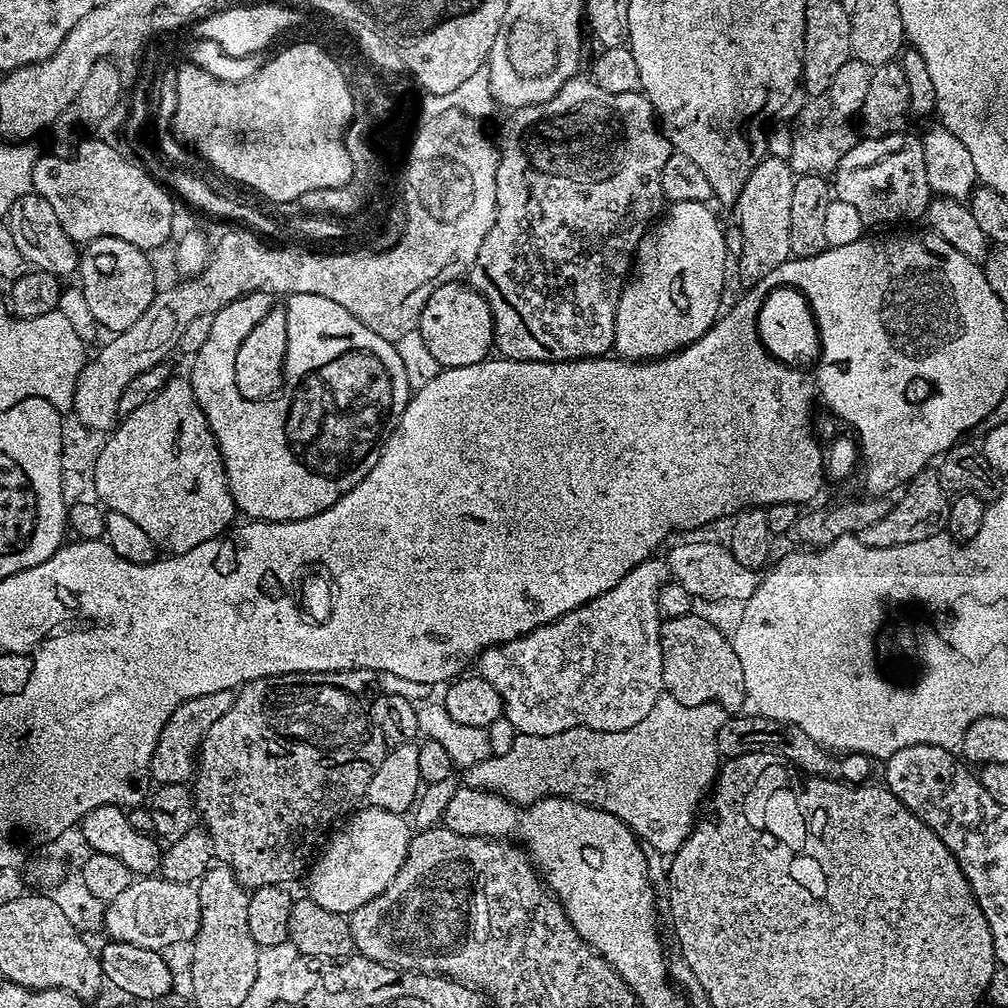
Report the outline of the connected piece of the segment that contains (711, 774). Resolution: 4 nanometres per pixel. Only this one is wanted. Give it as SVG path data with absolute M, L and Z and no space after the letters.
M661 694L658 702L654 702L654 710L650 710L638 726L630 726L630 730L599 732L589 728L571 728L562 734L549 736L516 734L506 754L490 755L484 761L463 769L462 784L466 788L495 792L517 806L527 806L547 796L564 796L592 808L601 808L618 817L653 853L661 852L664 858L668 858L679 850L682 842L688 840L713 787L722 763L720 751L716 749L716 735L718 730L722 730L725 719L724 709L717 704L682 706L682 702L673 696Z

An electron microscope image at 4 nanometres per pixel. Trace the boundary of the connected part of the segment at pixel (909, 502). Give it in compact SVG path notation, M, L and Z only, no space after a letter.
M935 467L924 468L913 480L909 480L902 495L904 497L897 504L893 503L889 507L882 522L876 522L874 526L867 527L866 530L862 530L858 534L866 546L889 548L890 546L918 542L922 538L939 536L947 529L950 496L944 492Z

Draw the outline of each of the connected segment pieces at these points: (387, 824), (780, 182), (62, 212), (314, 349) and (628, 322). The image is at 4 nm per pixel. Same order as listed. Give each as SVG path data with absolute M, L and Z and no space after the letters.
M371 806L363 808L357 809L342 828L337 827L329 835L330 840L325 841L324 850L313 861L306 878L308 898L324 910L343 916L372 901L393 881L408 854L412 837L407 819L399 813Z
M768 156L746 178L742 194L736 199L734 211L740 219L740 276L745 285L761 280L770 270L782 266L791 256L790 198L794 195L796 176L787 160Z
M81 139L70 157L37 155L32 171L32 191L50 202L58 222L62 222L62 230L66 230L77 245L113 236L145 250L160 248L168 239L173 239L174 196L149 175L147 169L132 160L127 160L114 145L104 140Z
M255 292L249 296L230 302L214 316L214 326L210 326L210 335L202 350L191 357L192 373L190 379L194 398L206 416L206 422L214 434L220 447L224 473L228 479L228 489L236 503L237 513L243 514L248 520L301 520L310 518L338 502L342 494L354 490L370 470L374 470L374 462L378 462L378 454L382 454L382 446L400 421L402 410L408 405L410 389L406 382L406 370L402 367L402 358L398 358L395 343L370 330L350 310L338 306L338 302L330 302L330 298L322 298L322 294L290 294L277 298L270 292Z
M702 202L669 203L663 215L640 239L630 275L625 279L624 289L616 303L614 352L619 359L643 362L670 356L702 338L702 334L706 334L721 315L720 299L724 296L724 275L728 272L728 244L710 209Z

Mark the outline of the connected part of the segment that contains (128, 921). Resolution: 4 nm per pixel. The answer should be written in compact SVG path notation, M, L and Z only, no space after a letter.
M153 874L133 879L132 884L126 886L126 890L122 890L122 894L118 894L118 898L107 901L104 909L103 931L105 933L108 932L107 939L109 941L163 953L165 951L164 948L172 948L175 944L191 945L192 940L198 934L201 918L202 910L198 902L196 888L193 885L170 882L159 875Z

